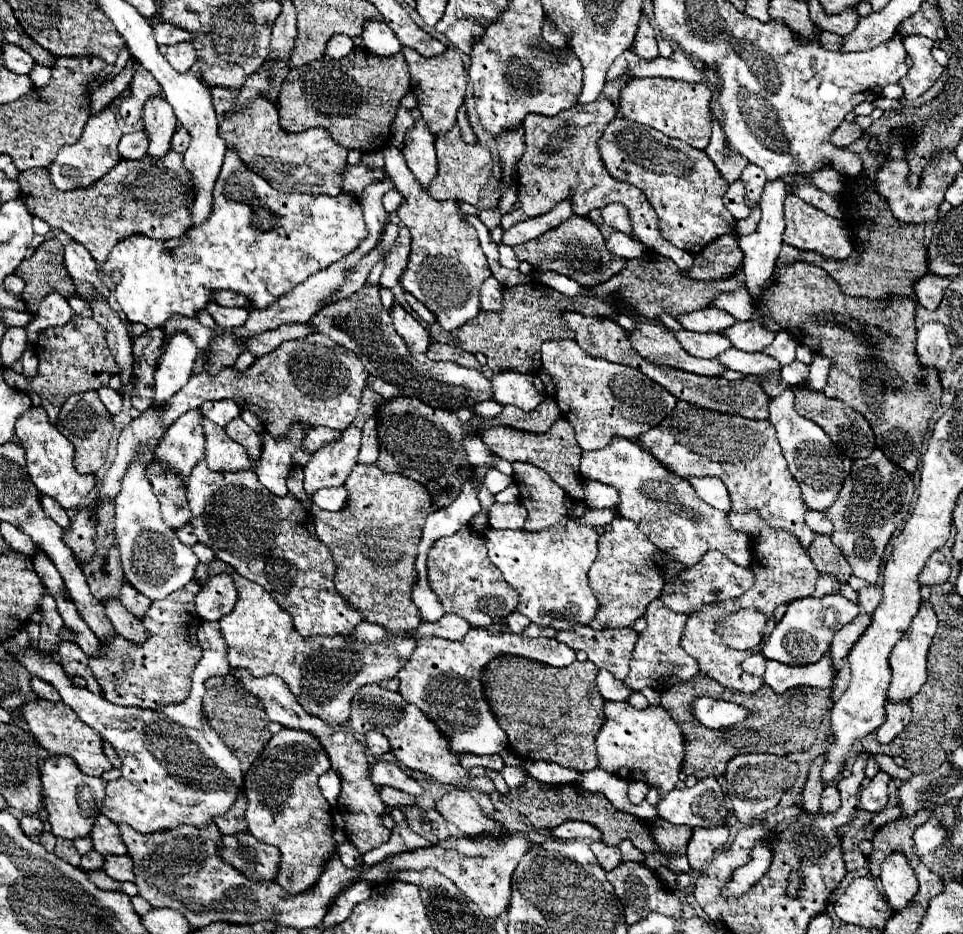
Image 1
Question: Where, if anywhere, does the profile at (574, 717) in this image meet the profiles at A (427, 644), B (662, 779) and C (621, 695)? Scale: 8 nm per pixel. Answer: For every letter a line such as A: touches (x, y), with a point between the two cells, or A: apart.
A: touches (486, 696)
B: touches (598, 733)
C: touches (598, 688)

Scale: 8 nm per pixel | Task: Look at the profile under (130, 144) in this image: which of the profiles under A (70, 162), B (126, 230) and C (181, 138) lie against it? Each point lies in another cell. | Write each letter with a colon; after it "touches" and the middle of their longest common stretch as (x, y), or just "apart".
A: touches (117, 148)
B: touches (133, 160)
C: apart

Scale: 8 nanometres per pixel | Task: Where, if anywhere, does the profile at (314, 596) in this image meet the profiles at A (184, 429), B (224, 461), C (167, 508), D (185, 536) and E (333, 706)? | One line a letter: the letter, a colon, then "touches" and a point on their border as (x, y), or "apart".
A: touches (192, 468)
B: touches (224, 471)
C: touches (188, 502)
D: touches (194, 532)
E: touches (290, 614)

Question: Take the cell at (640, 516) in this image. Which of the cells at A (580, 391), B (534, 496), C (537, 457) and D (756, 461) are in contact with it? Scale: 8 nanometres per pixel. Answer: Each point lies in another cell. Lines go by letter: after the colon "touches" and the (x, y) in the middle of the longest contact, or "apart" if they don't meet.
A: touches (609, 443)
B: apart
C: touches (579, 467)
D: touches (664, 464)

